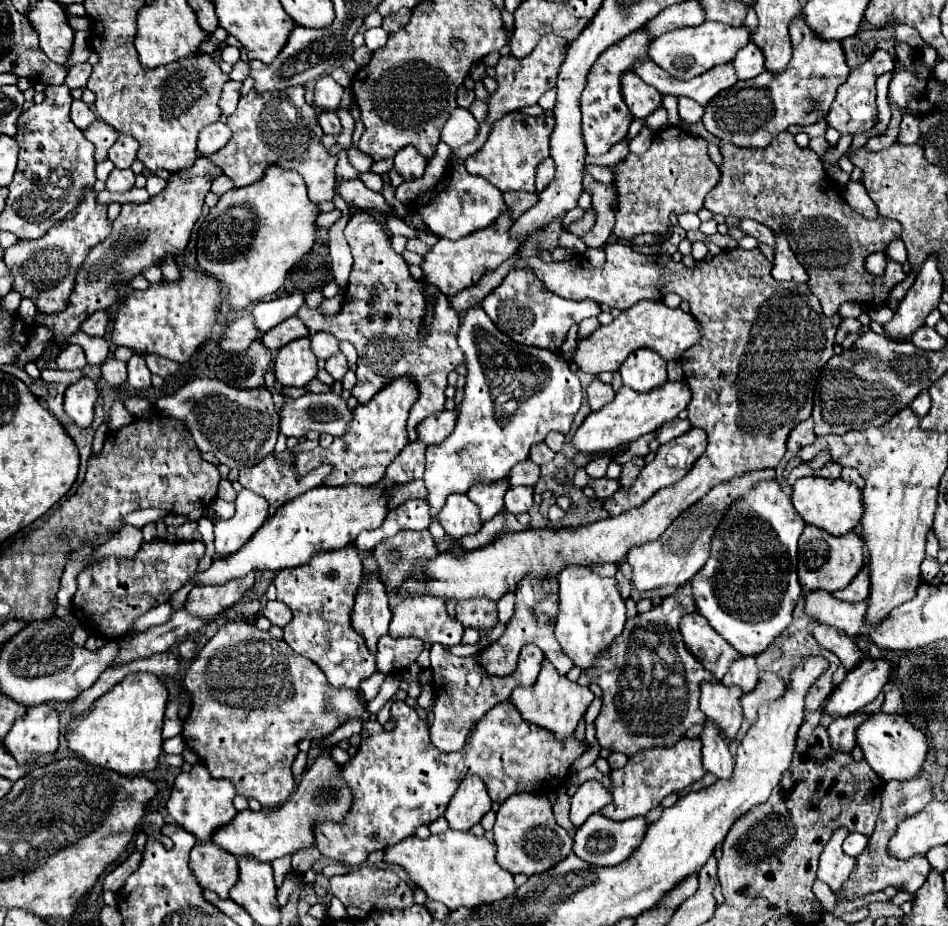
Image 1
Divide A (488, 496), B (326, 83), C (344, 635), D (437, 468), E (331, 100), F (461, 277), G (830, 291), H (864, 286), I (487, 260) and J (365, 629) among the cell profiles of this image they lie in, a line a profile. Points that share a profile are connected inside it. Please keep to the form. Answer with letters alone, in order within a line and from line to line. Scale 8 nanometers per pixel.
A
B E
C
D
F I
G H
J

